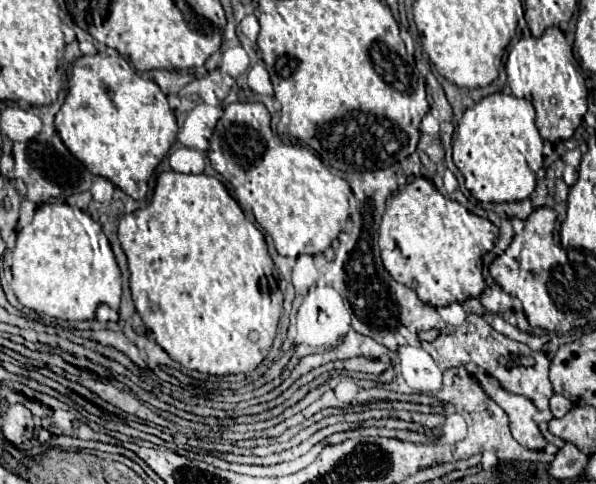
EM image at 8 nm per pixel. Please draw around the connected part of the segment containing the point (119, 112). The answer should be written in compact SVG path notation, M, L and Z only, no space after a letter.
M94 54L74 60L68 96L56 114L56 130L92 174L108 178L134 200L144 200L150 176L176 140L178 124L166 94L154 80L138 76L120 54Z

